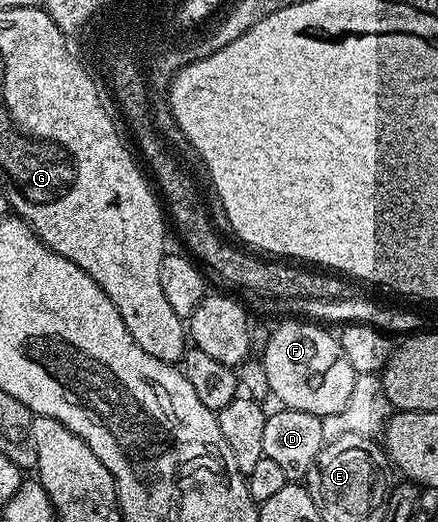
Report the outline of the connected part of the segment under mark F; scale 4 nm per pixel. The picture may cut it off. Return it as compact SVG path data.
M282 318L277 323L278 325L271 330L270 337L267 338L266 345L260 353L264 374L268 374L270 396L278 399L277 403L281 407L304 410L304 414L316 414L323 417L342 410L354 389L356 373L352 370L352 362L344 358L344 350L340 346L337 335L329 327L318 322L311 322L306 318Z

